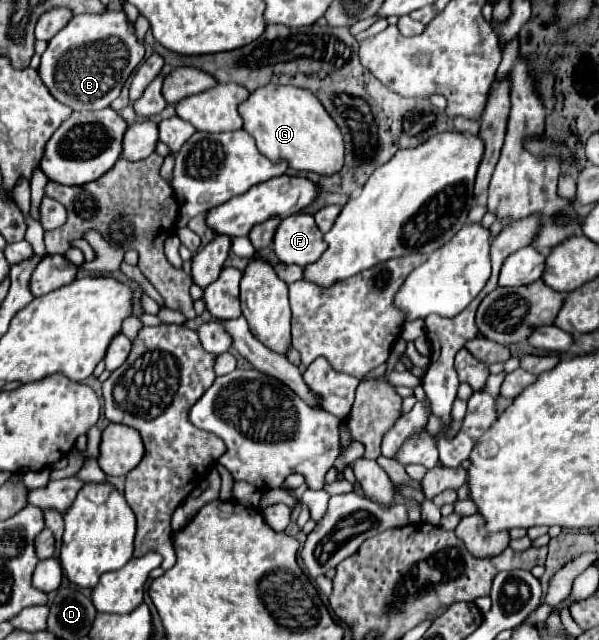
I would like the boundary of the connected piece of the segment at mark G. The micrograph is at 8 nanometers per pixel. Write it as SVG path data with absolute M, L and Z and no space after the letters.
M263 85L255 89L241 105L243 129L255 139L261 155L271 161L285 159L289 167L299 171L317 171L321 175L333 175L343 163L343 137L337 123L329 117L321 101L307 91L293 85Z

